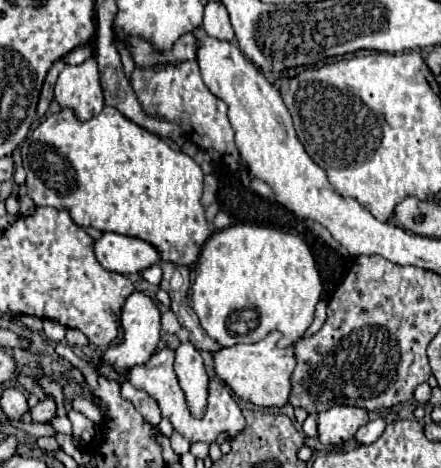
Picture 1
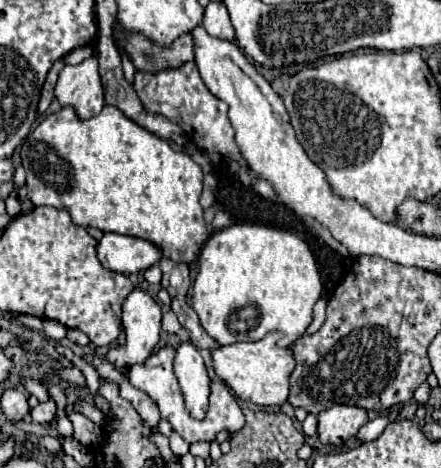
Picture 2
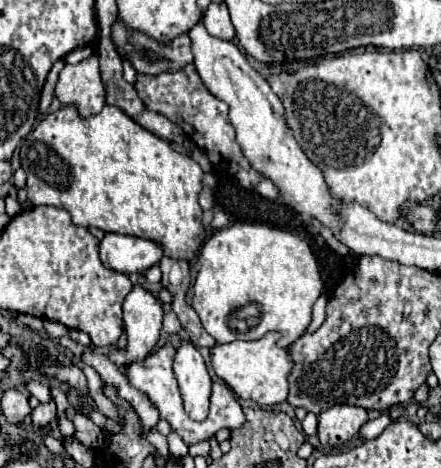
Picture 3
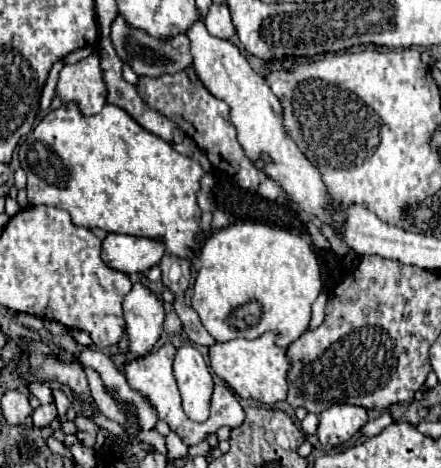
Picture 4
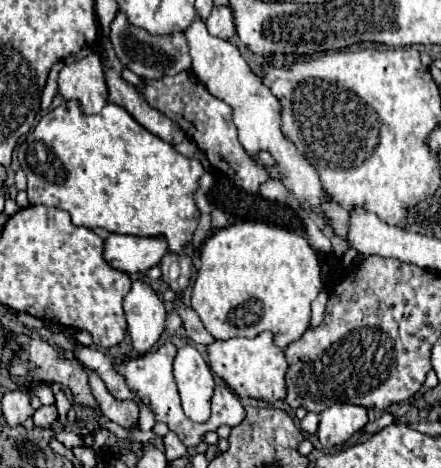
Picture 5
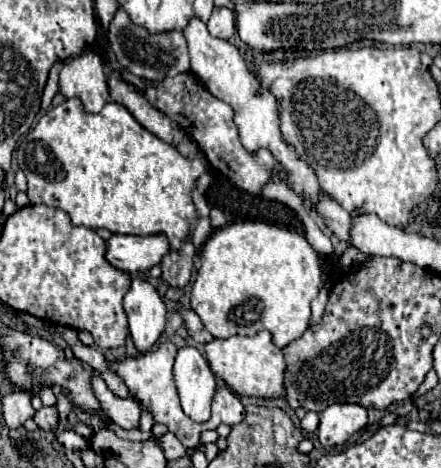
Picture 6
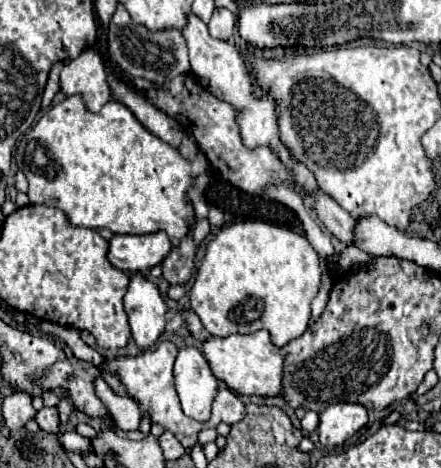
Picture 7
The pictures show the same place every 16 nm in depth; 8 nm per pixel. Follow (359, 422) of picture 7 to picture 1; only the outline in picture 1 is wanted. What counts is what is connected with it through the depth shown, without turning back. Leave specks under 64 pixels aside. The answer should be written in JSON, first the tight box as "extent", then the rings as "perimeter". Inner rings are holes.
{"extent":[318,406,368,444],"perimeter":[[[332,406],[326,412],[318,414],[318,438],[326,444],[344,444],[350,440],[356,430],[368,424],[368,412],[364,408],[354,406]]]}

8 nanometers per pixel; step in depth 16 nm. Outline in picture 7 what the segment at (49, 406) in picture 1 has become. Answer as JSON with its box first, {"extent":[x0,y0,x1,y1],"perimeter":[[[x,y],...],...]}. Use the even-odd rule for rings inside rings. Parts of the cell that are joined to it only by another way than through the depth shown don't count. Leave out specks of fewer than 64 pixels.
{"extent":[34,406,58,432],"perimeter":[[[44,406],[42,410],[36,412],[36,418],[34,420],[46,432],[56,432],[58,430],[58,410],[56,408],[46,408]]]}

